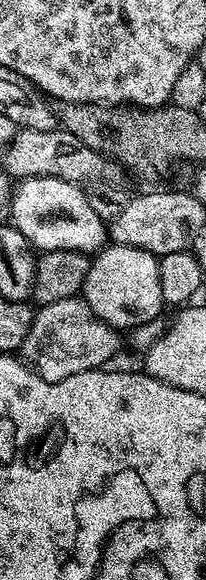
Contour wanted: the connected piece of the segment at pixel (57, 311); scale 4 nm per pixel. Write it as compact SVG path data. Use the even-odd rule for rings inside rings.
M73 295L64 297L64 301L52 301L35 310L28 337L24 337L22 342L20 355L40 377L44 377L44 381L55 383L76 373L105 368L109 364L106 362L121 347L124 347L123 336L115 328L97 319L85 299Z

